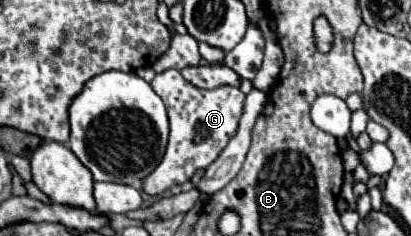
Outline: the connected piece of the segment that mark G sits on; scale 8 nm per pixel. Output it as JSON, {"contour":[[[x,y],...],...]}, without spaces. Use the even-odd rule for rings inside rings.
{"contour":[[[167,69],[155,75],[151,87],[163,99],[171,123],[171,135],[163,161],[143,181],[145,193],[159,195],[167,191],[171,185],[189,181],[195,175],[195,171],[207,169],[217,159],[217,155],[223,151],[223,147],[237,129],[245,95],[241,93],[239,87],[233,89],[231,85],[221,85],[217,89],[207,91],[197,89],[189,81],[185,81],[177,69]]]}

